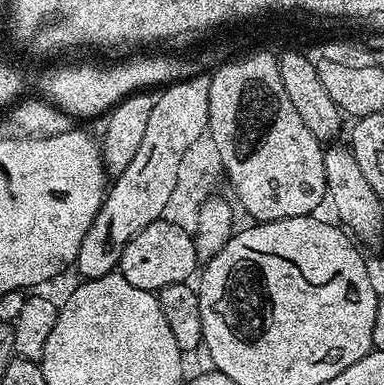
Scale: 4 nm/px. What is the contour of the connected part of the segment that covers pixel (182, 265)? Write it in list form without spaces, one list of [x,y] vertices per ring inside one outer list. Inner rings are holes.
[[[160,220],[141,228],[129,244],[121,251],[118,273],[129,280],[136,288],[158,292],[169,284],[181,284],[188,281],[195,270],[195,262],[200,261],[199,253],[195,251],[195,240],[190,229],[178,226],[175,222]]]

